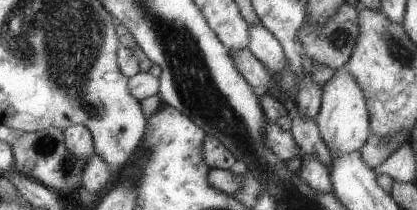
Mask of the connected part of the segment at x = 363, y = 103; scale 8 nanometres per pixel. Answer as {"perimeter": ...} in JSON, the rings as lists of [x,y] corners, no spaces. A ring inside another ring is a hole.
{"perimeter":[[[336,68],[335,75],[322,87],[322,102],[315,117],[321,139],[333,153],[353,153],[360,151],[371,135],[371,114],[368,112],[367,98],[356,78],[343,68]]]}

